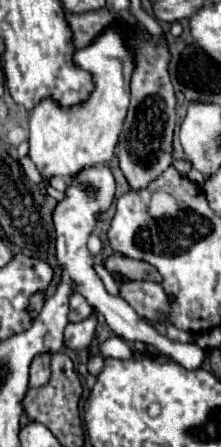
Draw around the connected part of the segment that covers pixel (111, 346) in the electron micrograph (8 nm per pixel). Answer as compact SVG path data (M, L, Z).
M118 336L100 342L98 350L102 356L112 356L112 358L130 358L132 356L132 348Z

